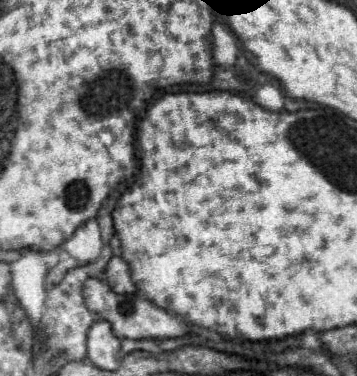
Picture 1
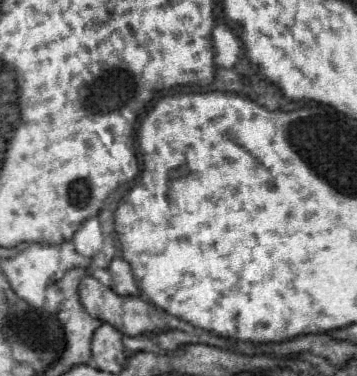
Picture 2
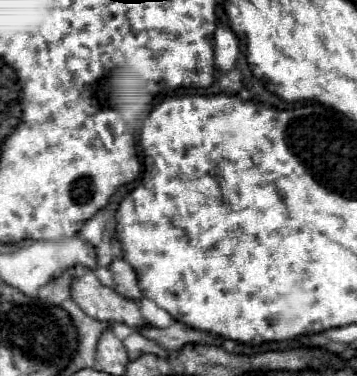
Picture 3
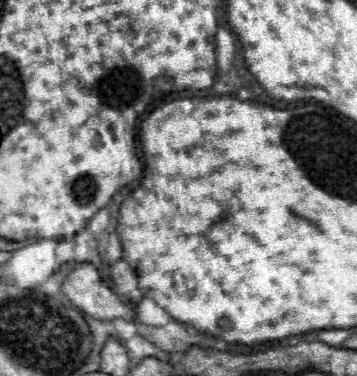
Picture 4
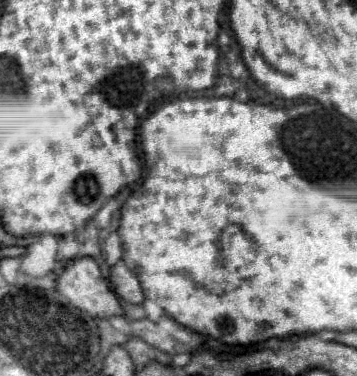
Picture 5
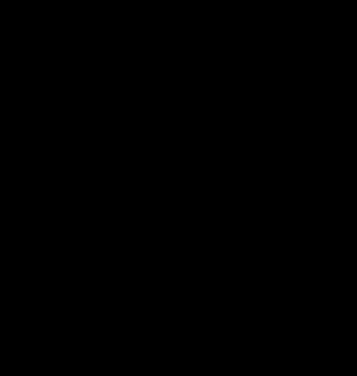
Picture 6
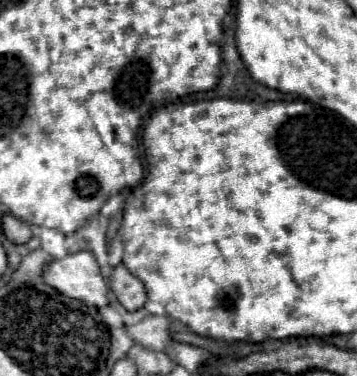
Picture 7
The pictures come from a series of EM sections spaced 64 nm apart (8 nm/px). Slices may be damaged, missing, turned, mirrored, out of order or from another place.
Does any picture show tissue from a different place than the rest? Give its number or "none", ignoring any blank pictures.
none

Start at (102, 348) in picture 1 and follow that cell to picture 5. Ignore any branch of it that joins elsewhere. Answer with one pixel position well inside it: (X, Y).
(119, 365)

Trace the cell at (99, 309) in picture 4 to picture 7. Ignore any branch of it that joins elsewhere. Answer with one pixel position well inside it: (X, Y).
(76, 277)

